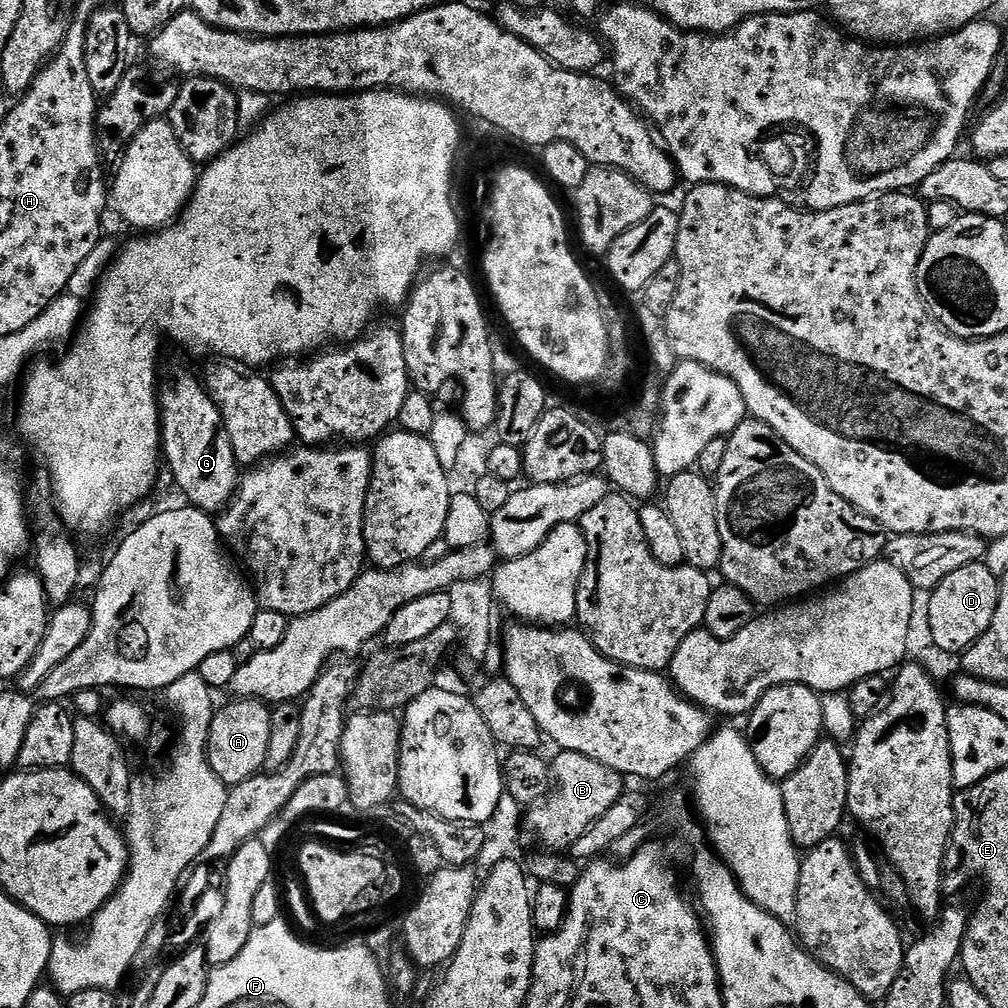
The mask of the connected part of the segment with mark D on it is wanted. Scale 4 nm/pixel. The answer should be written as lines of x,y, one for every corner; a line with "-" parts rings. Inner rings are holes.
982,562
962,566
962,570
954,570
954,574
942,578
942,582
937,588
933,588
927,597
927,600
929,599
928,632
932,635
933,646
940,652
957,652
957,654
967,652
969,646
990,626
990,622
994,618
994,610
998,606
999,593
999,579
994,574
990,574
988,567

